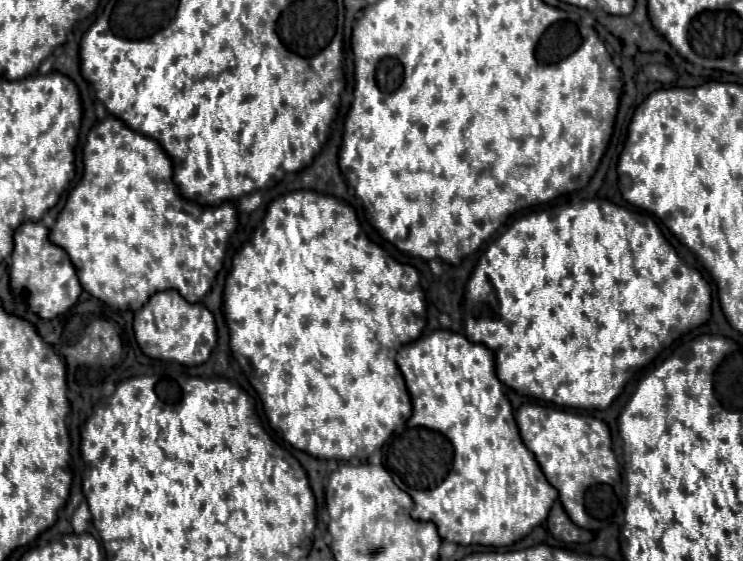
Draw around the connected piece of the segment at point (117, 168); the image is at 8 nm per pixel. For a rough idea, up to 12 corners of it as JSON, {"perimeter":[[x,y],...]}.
{"perimeter":[[116,117],[50,229],[120,311],[198,303],[236,205],[182,199],[170,157]]}

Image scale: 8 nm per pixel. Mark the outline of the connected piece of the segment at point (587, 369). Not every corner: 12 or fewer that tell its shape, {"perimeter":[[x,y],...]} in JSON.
{"perimeter":[[650,213],[514,221],[464,331],[498,379],[606,409],[710,319]]}

